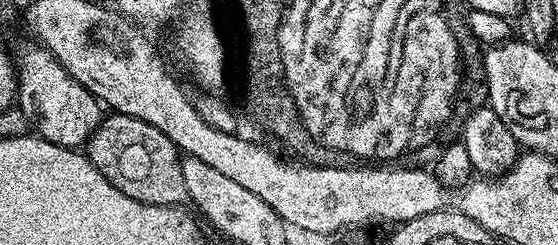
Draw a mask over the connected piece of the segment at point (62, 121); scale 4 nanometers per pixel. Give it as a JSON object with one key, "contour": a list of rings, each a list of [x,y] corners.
{"contour":[[[41,44],[16,50],[16,106],[33,133],[57,146],[81,147],[101,124],[103,107]]]}

